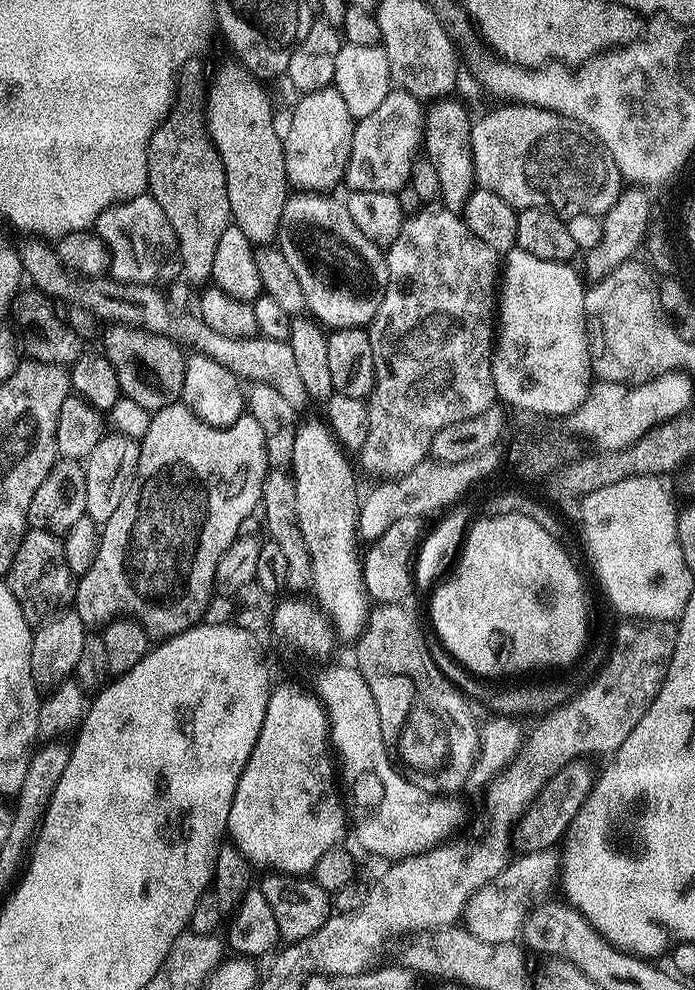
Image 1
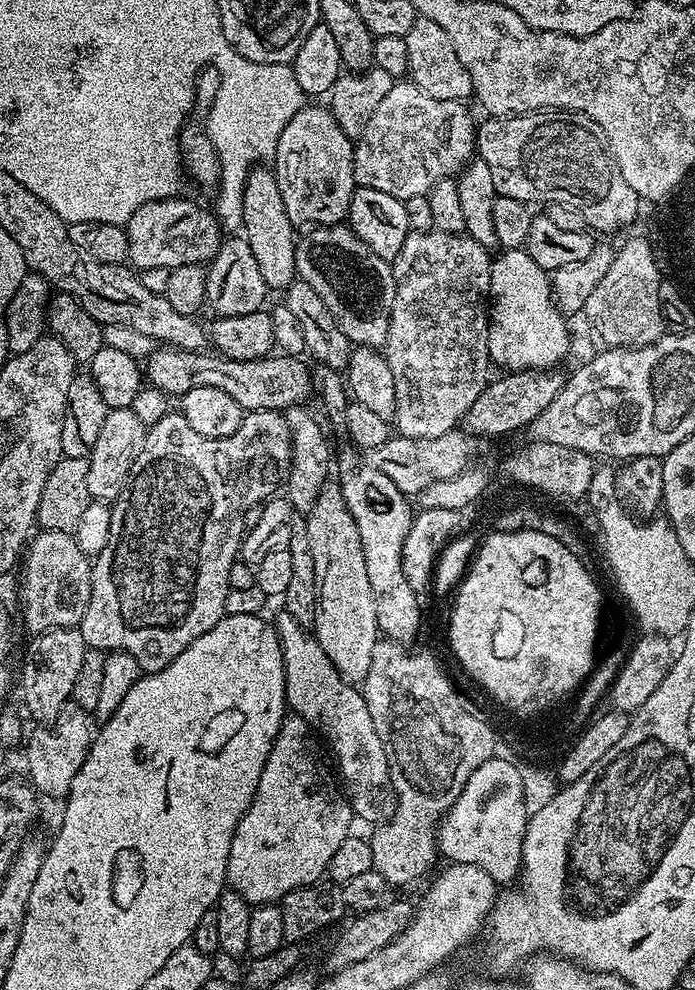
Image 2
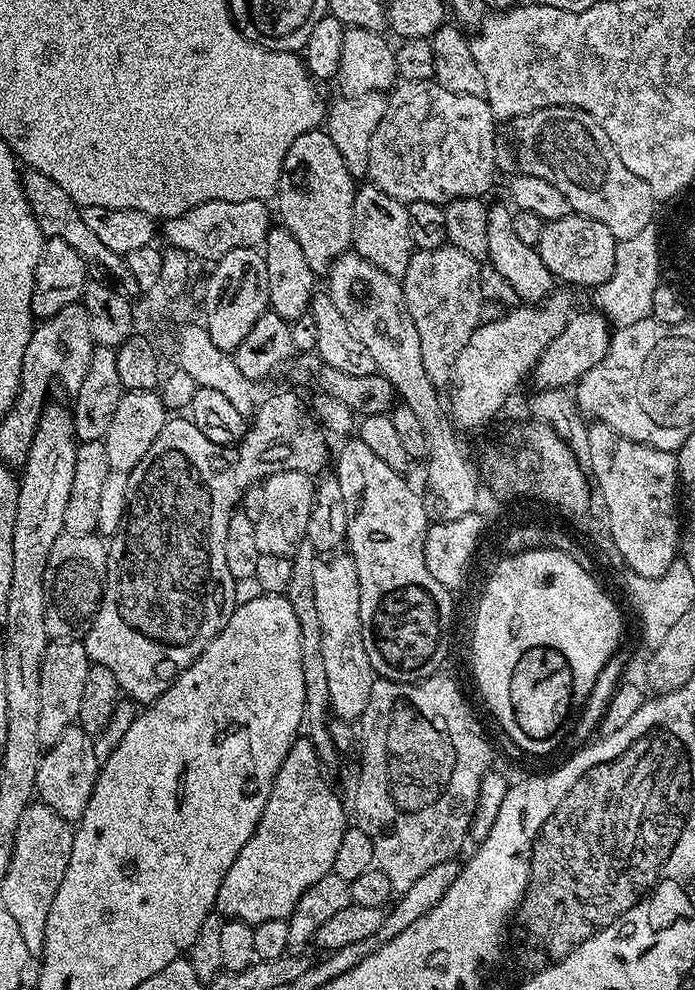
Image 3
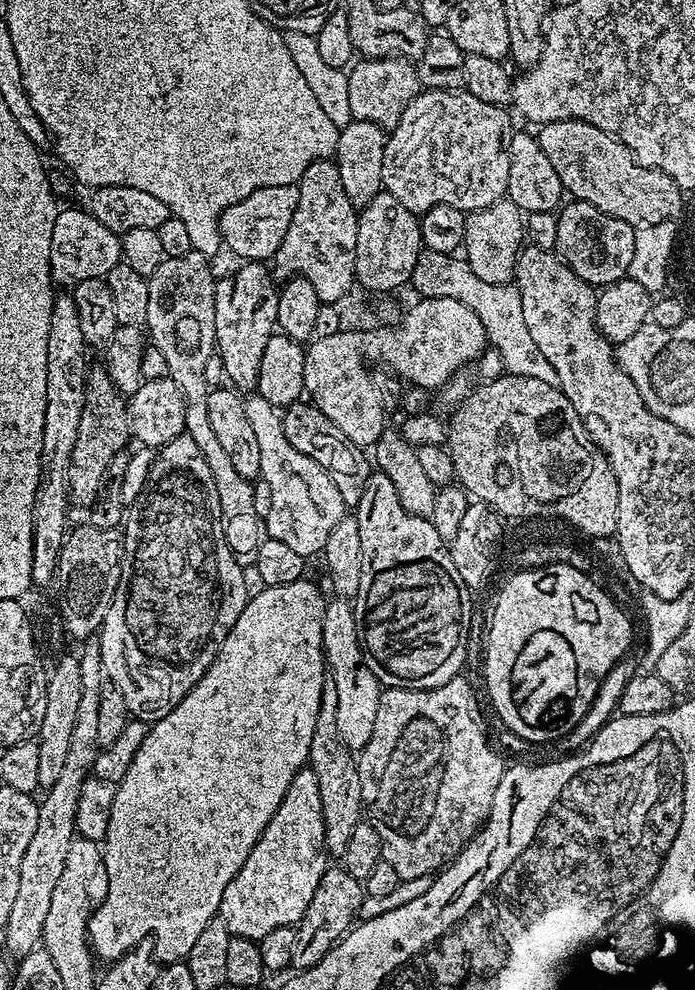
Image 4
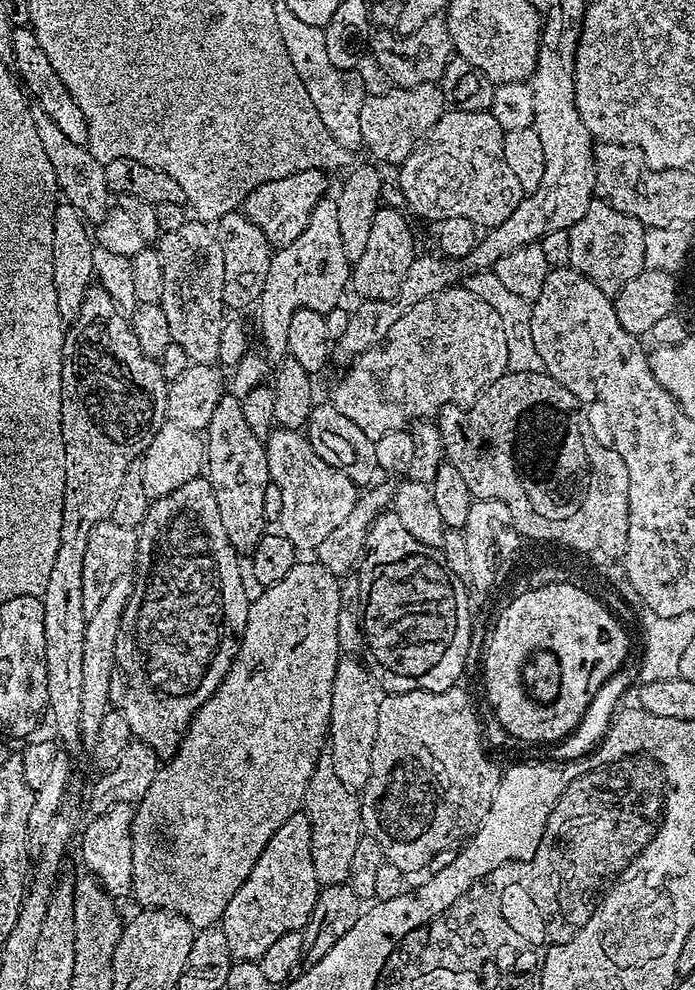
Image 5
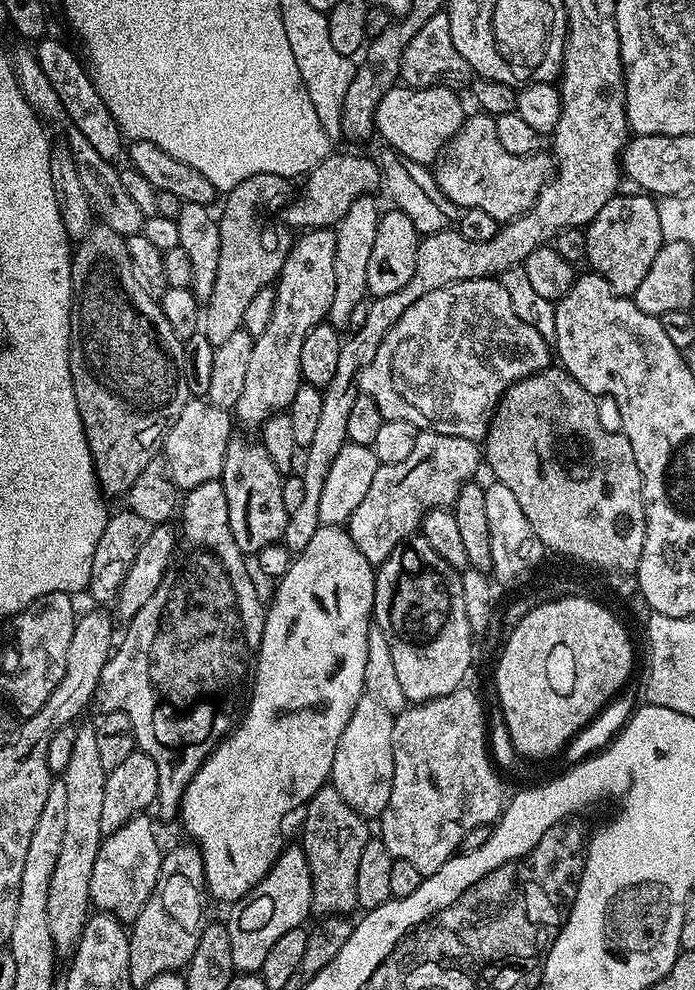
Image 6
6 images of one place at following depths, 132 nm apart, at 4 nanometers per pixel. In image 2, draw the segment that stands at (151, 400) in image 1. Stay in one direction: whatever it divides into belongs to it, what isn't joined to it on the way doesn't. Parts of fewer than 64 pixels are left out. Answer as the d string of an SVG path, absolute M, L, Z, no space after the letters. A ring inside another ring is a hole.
M173 346L153 351L146 360L147 383L172 398L185 396L198 386L214 386L226 390L245 413L282 412L307 403L311 392L313 395L314 376L311 367L308 368L301 357L278 352L257 360L231 360L219 354L207 356L206 353L204 350L185 352Z

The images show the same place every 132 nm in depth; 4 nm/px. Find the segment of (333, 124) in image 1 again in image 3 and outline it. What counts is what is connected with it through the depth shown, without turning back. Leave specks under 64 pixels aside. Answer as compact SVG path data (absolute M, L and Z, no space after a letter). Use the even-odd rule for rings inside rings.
M315 128L302 138L294 138L294 146L286 150L286 158L282 162L278 201L280 200L279 223L290 234L294 234L298 246L302 246L302 254L306 254L306 262L310 262L310 270L317 274L327 273L336 260L346 262L353 255L352 239L354 238L354 218L356 217L356 198L358 192L343 173L338 146L328 137L327 131Z

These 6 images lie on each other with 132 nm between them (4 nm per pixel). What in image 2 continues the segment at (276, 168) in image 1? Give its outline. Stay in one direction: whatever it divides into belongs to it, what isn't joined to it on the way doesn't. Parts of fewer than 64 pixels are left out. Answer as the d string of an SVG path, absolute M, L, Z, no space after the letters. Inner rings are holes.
M256 166L246 178L244 197L242 198L243 239L248 241L250 250L254 250L254 259L258 262L258 270L267 282L269 289L287 289L296 275L296 241L297 229L286 214L286 206L282 202L282 193L278 190L276 173L271 167Z

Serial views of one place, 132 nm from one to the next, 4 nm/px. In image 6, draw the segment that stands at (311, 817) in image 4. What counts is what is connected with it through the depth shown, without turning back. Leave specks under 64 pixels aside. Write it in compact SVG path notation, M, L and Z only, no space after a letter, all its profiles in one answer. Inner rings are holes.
M285 847L266 878L262 878L260 885L251 889L247 896L248 901L237 910L236 917L227 921L230 954L237 973L256 974L262 962L266 962L266 954L270 954L274 942L289 930L301 927L312 912L312 879L303 847Z

